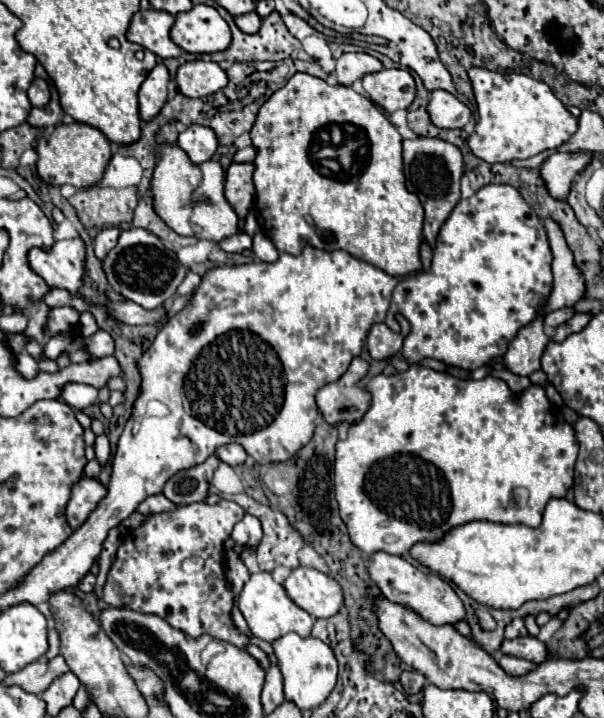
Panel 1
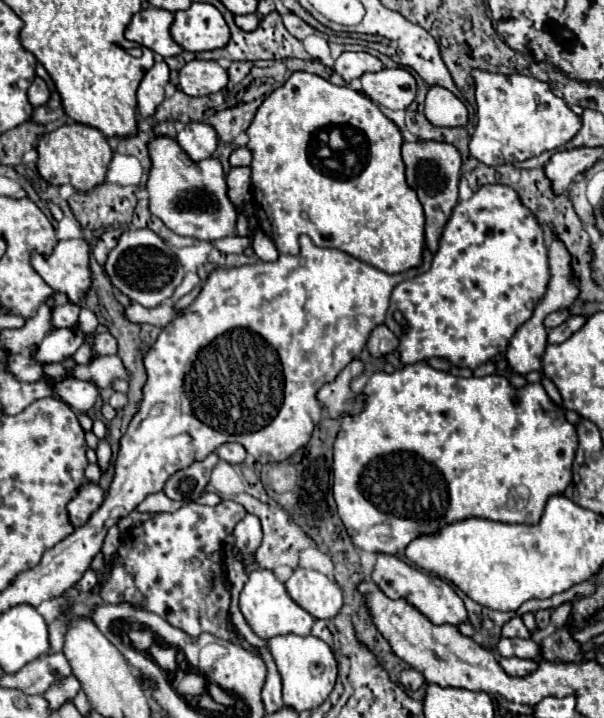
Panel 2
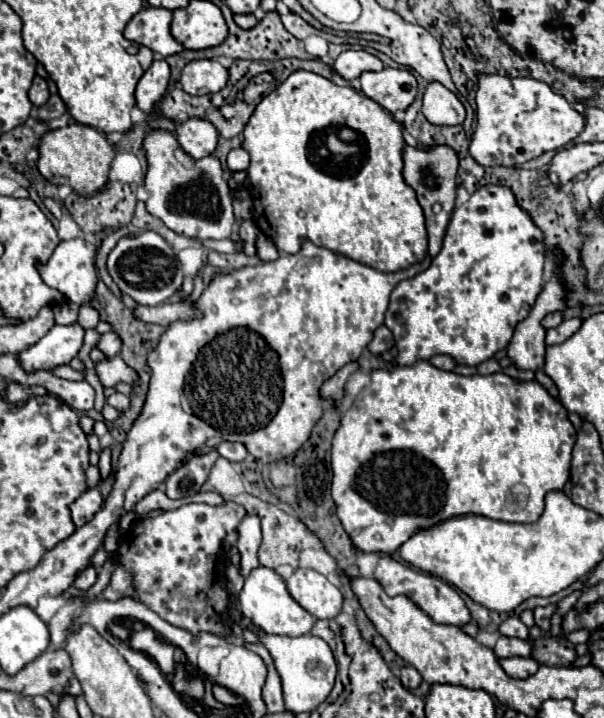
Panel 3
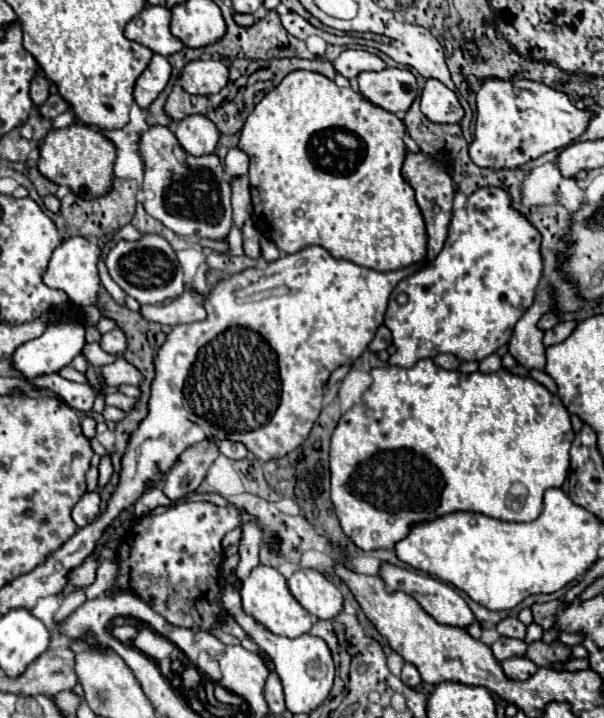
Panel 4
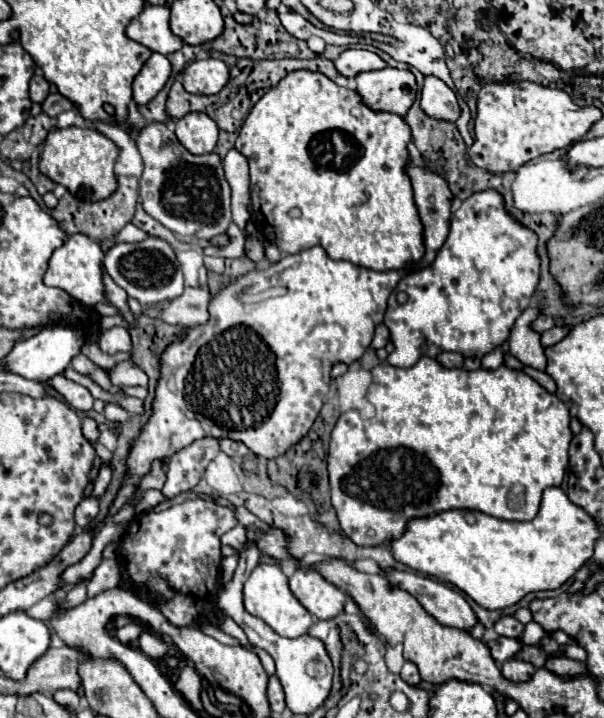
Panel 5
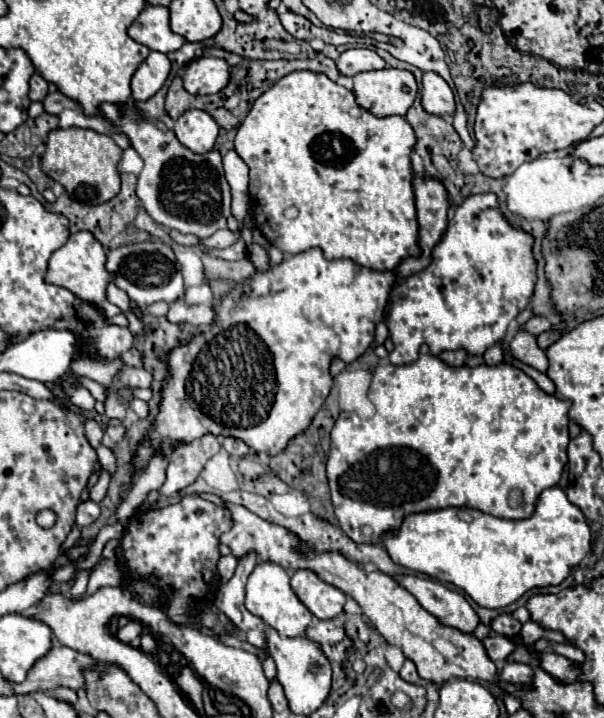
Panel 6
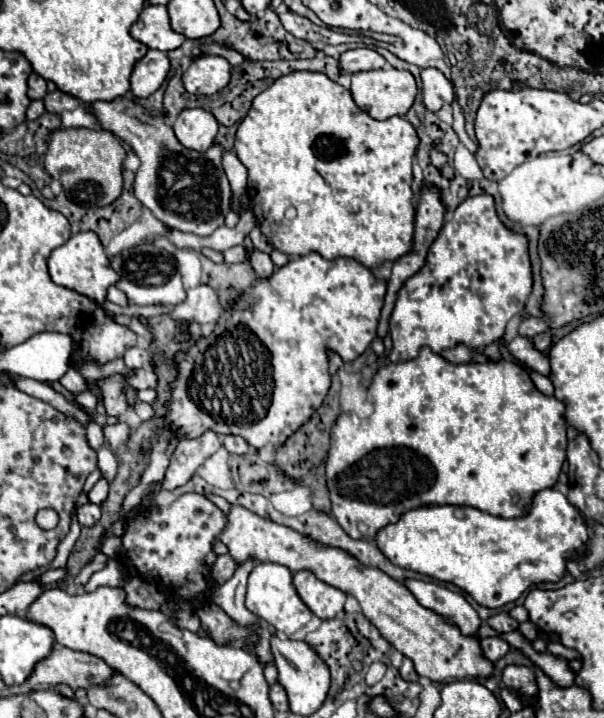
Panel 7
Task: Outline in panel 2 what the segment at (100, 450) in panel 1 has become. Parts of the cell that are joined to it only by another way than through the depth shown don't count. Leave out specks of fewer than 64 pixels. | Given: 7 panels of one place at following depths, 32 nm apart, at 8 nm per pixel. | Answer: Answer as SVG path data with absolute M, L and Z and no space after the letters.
M100 438L100 442L98 442L96 456L98 456L98 466L100 466L102 470L106 470L108 464L110 464L110 456L112 456L112 452L110 452L110 444L108 444L104 438Z

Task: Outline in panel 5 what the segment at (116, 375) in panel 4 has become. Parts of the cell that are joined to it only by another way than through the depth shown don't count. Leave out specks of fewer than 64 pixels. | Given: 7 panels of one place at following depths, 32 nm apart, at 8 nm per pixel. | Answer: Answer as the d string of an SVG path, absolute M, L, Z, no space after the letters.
M118 362L110 366L108 376L114 386L146 386L148 382L148 376L144 376L144 372L140 372L140 368L132 362Z

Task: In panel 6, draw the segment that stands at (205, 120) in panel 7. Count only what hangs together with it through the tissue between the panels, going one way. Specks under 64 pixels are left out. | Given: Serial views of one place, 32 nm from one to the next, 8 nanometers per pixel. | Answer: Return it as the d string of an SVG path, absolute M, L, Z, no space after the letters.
M188 110L174 122L176 138L192 152L210 152L218 138L218 124L204 110Z

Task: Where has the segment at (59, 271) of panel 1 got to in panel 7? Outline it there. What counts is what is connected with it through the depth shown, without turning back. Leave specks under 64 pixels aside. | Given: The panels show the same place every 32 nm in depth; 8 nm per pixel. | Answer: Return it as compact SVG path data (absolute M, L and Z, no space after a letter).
M94 232L72 234L66 244L56 248L48 260L48 274L54 284L74 290L98 304L102 304L106 300L108 286L116 284L116 272L112 272L112 268L108 268L108 256Z

